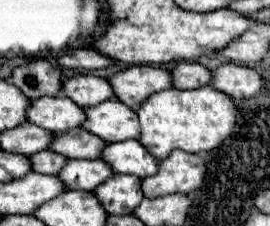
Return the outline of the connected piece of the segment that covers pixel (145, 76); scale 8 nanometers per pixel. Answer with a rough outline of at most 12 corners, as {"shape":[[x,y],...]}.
{"shape":[[129,66],[107,78],[129,108],[171,88],[157,66]]}

